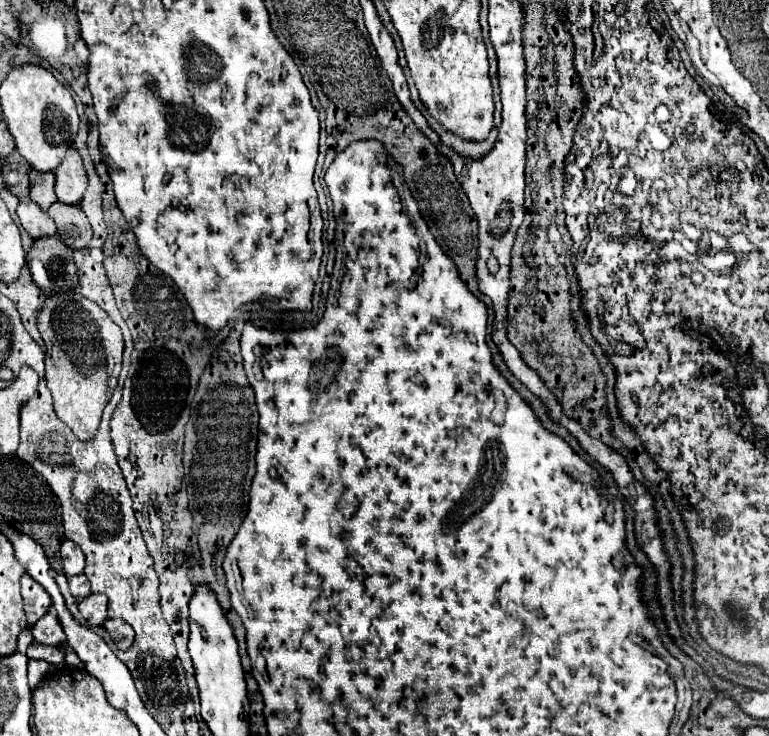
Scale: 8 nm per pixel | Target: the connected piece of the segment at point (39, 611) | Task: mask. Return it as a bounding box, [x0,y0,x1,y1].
[22,573,50,627]

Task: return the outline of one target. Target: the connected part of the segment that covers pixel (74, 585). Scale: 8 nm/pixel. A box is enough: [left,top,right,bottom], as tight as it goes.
[68,573,90,599]

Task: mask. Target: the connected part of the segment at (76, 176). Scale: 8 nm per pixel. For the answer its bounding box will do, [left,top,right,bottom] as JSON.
[56,147,88,205]

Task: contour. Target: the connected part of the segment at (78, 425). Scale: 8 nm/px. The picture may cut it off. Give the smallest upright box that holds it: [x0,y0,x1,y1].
[38,291,124,441]

